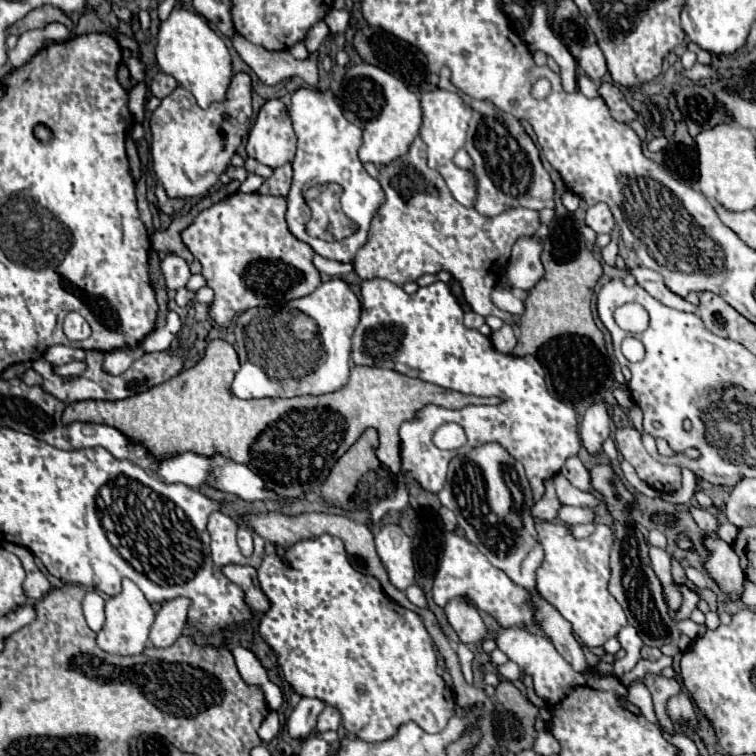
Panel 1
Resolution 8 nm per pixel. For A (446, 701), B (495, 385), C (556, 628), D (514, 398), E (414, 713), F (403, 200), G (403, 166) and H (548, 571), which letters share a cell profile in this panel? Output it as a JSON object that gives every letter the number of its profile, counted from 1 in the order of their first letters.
{"A":1,"B":2,"C":3,"D":2,"E":1,"F":4,"G":4,"H":5}

